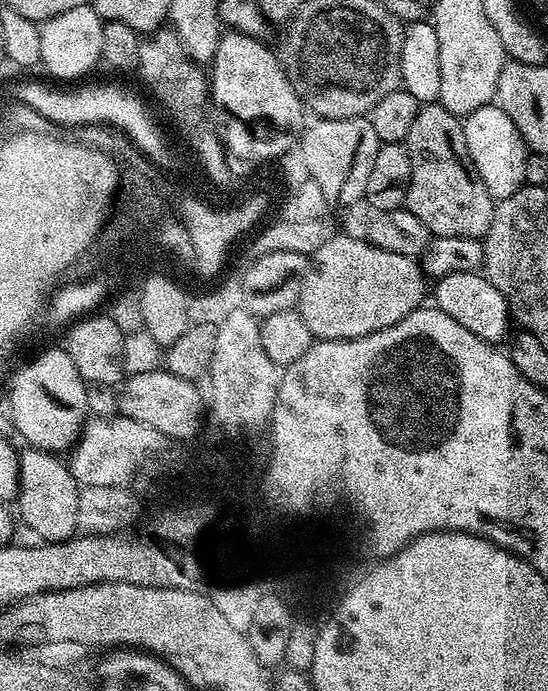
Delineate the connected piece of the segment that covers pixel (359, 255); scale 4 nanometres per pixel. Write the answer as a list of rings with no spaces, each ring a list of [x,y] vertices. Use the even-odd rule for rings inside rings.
[[[337,234],[311,257],[310,267],[300,291],[298,311],[317,341],[353,340],[386,326],[394,326],[394,322],[402,322],[406,314],[421,307],[425,303],[424,283],[424,272],[413,257],[391,253],[390,250],[371,245],[370,242]]]

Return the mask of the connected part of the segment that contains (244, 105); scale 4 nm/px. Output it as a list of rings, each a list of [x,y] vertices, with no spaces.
[[[225,31],[210,65],[216,69],[216,95],[240,116],[268,116],[280,124],[293,124],[297,117],[306,116],[304,102],[290,82],[283,59],[277,53],[275,56],[268,46],[253,36]]]

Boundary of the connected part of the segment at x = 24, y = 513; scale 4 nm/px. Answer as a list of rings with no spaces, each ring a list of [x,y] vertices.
[[[25,447],[20,457],[20,490],[14,501],[18,520],[25,524],[45,544],[60,544],[77,535],[78,500],[81,485],[76,483],[71,467],[64,464],[54,452],[43,452],[40,448]]]

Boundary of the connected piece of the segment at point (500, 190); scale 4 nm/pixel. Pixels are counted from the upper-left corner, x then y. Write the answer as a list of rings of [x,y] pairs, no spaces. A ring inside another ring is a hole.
[[[491,103],[463,117],[462,123],[466,134],[466,150],[474,162],[474,170],[478,170],[478,178],[482,178],[482,186],[486,186],[493,201],[510,198],[510,194],[525,187],[524,175],[530,152],[506,113]]]

